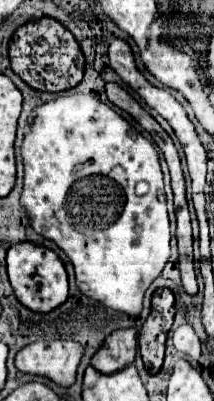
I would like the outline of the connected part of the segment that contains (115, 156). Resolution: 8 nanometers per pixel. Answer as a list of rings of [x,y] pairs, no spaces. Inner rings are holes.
[[[70,94],[70,96],[58,96],[56,100],[34,108],[28,130],[24,134],[24,142],[22,142],[22,160],[24,160],[24,190],[22,190],[22,196],[20,196],[20,204],[28,214],[30,226],[38,234],[42,234],[46,240],[52,240],[62,250],[64,250],[64,240],[86,240],[86,248],[84,246],[76,248],[76,244],[74,244],[74,248],[70,246],[70,252],[64,252],[64,254],[70,258],[74,268],[82,270],[80,276],[86,276],[88,296],[102,302],[104,306],[108,306],[112,310],[120,310],[120,312],[126,312],[130,316],[138,316],[142,312],[144,292],[148,290],[152,280],[156,276],[160,276],[164,264],[170,258],[170,222],[168,222],[168,212],[166,212],[166,194],[164,194],[159,154],[154,150],[154,146],[142,134],[134,128],[130,128],[130,124],[118,112],[114,112],[110,106],[102,104],[94,96]]]

